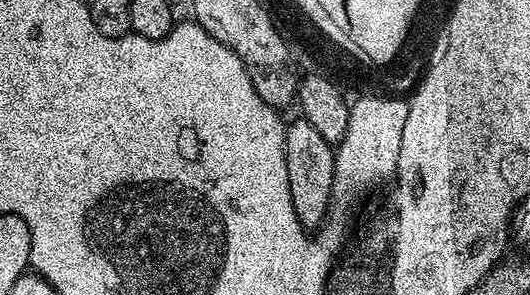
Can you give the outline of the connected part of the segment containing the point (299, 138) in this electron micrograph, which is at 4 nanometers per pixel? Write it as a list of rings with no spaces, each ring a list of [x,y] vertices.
[[[302,117],[286,124],[285,133],[285,169],[289,172],[289,193],[297,217],[308,229],[322,228],[328,218],[327,210],[332,210],[331,190],[335,180],[336,148],[309,121]]]

